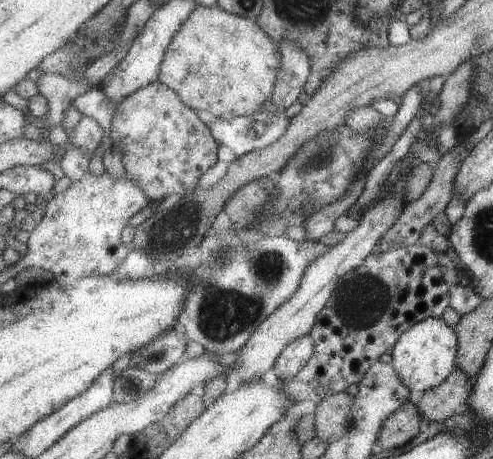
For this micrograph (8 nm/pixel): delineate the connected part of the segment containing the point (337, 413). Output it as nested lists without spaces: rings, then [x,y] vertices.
[[[347,392],[334,393],[316,406],[317,436],[323,441],[339,441],[354,424],[355,396]]]

